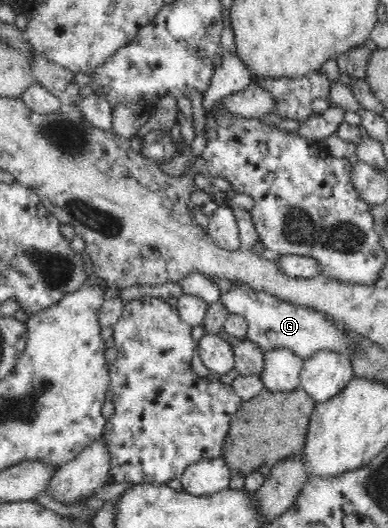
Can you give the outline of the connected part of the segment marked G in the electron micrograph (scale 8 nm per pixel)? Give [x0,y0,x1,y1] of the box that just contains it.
[221,286,355,359]

